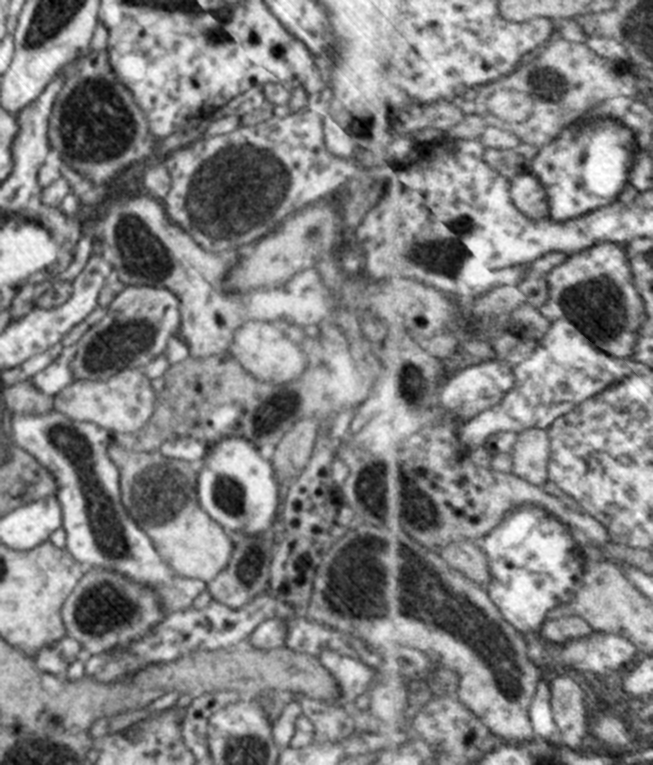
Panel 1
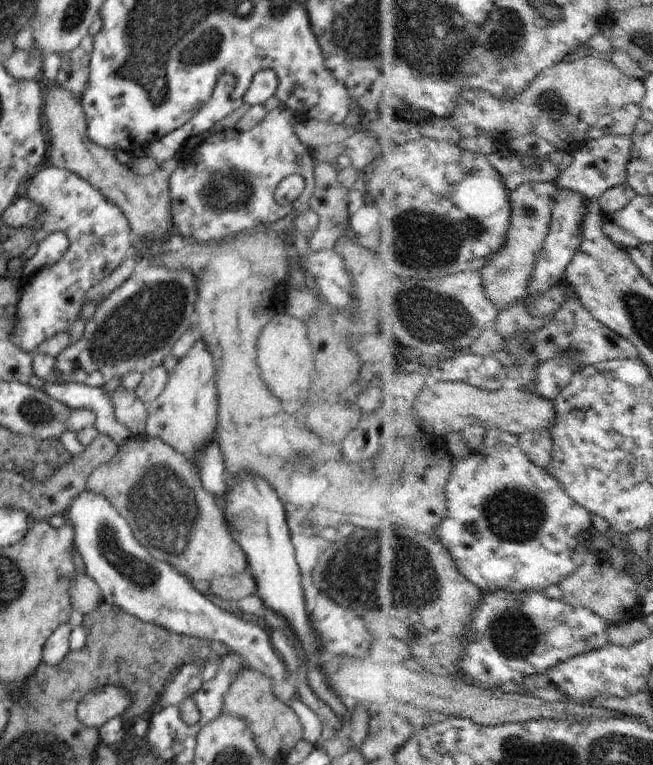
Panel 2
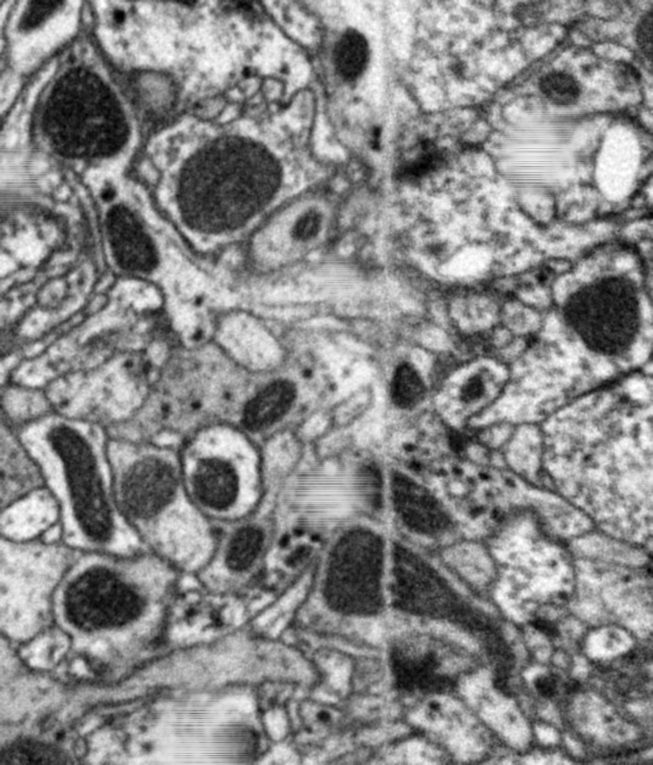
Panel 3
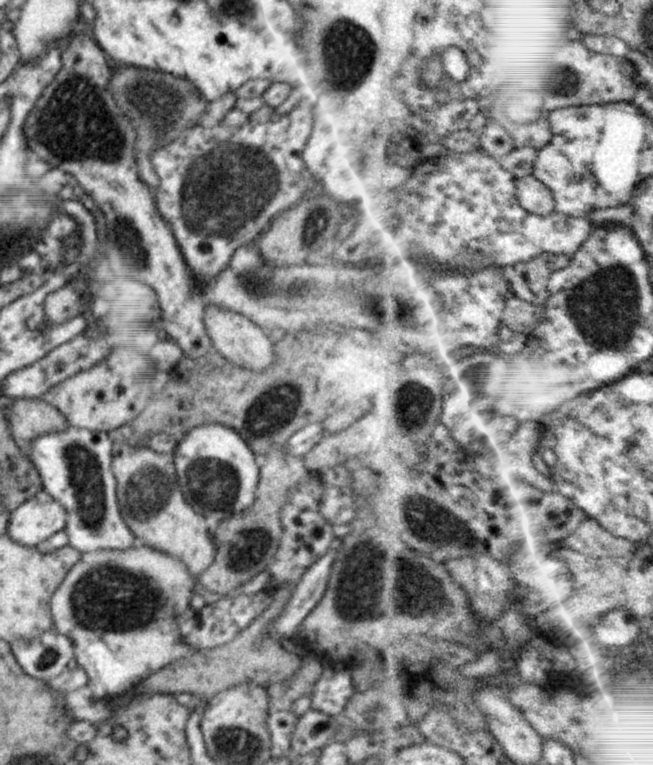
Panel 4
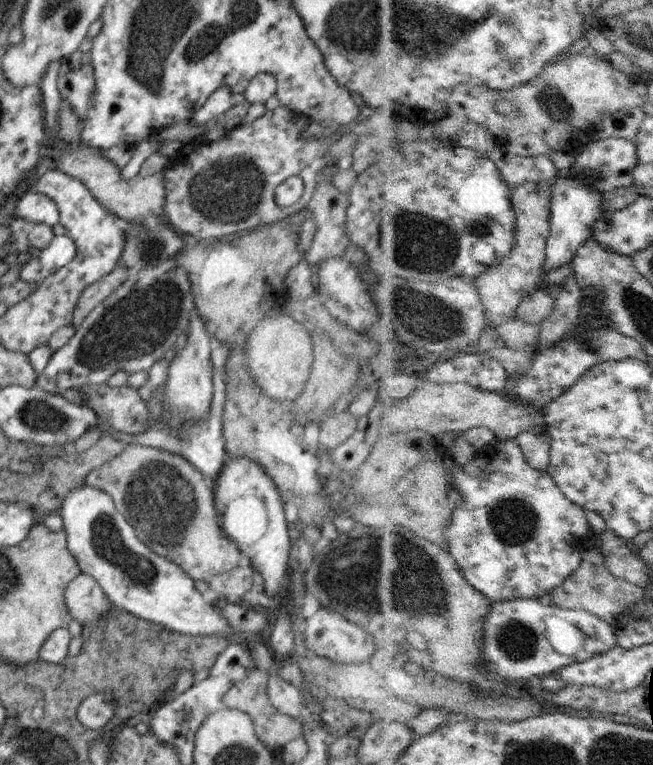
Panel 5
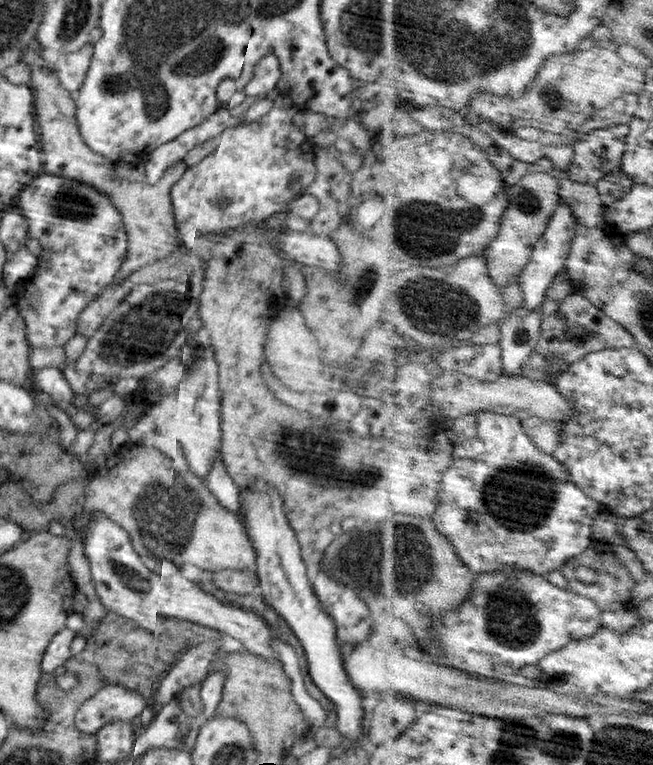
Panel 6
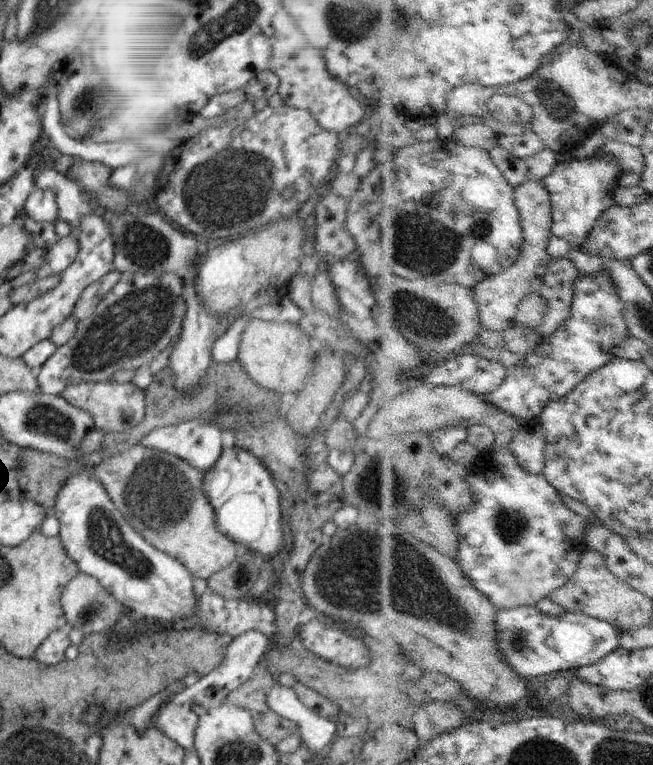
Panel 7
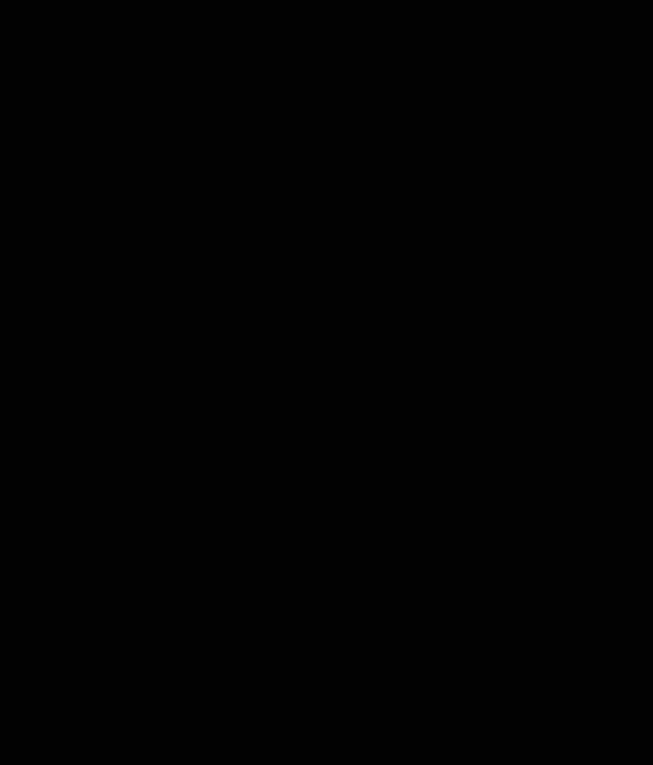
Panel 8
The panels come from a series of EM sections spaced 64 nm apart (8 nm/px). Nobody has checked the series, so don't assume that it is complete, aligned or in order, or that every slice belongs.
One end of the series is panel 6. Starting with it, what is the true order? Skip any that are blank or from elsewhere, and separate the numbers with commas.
6, 2, 5, 7, 1, 3, 4

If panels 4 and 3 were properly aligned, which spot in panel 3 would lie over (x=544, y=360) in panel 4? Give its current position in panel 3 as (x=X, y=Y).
(x=547, y=366)

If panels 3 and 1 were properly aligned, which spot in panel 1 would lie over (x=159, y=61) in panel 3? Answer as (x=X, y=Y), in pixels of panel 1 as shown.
(x=167, y=68)

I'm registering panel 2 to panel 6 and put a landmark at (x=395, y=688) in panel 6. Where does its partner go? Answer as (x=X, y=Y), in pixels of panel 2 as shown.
(x=393, y=697)

